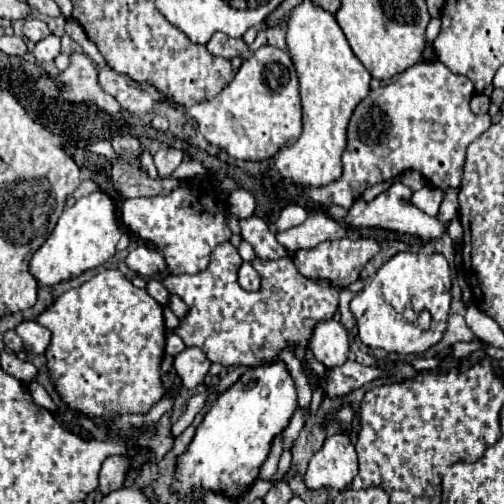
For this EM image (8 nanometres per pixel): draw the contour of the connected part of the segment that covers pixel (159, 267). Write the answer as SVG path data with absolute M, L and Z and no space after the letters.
M138 245L138 247L134 247L134 249L128 253L128 257L126 257L126 265L128 265L132 271L136 271L138 275L142 275L142 277L160 275L160 273L166 269L164 257L162 257L156 249L152 249L152 247L148 247L148 245Z

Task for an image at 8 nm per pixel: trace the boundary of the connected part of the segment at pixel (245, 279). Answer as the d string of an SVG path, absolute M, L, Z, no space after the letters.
M242 263L240 271L238 271L238 281L244 289L248 291L256 291L260 289L260 275L256 273L256 269L252 267L252 263Z

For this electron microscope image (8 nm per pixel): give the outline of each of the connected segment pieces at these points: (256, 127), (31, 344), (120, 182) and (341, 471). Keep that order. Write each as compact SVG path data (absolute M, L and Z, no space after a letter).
M270 45L254 51L252 57L242 63L242 67L238 69L232 83L228 87L224 87L222 93L218 93L216 97L196 103L190 109L176 105L172 99L168 99L168 101L170 101L170 105L188 113L198 123L198 129L202 131L202 135L206 137L208 143L220 147L230 157L242 159L242 161L272 159L282 147L292 145L302 133L302 105L300 105L300 93L298 93L298 75L294 71L290 55L286 51L270 47Z
M24 321L14 331L24 341L24 349L34 355L44 353L50 343L50 331L42 325L38 325L36 321Z
M118 135L112 139L112 147L118 153L118 161L112 165L112 181L122 197L168 195L182 183L180 179L152 179L140 163L140 141L136 137Z
M330 435L310 459L304 481L310 489L346 489L358 473L358 455L350 435Z

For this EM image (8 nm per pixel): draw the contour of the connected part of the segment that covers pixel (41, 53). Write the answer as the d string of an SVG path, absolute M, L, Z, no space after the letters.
M48 35L46 39L38 41L34 47L34 57L38 59L38 63L50 63L54 61L54 57L60 53L60 37L56 35Z

